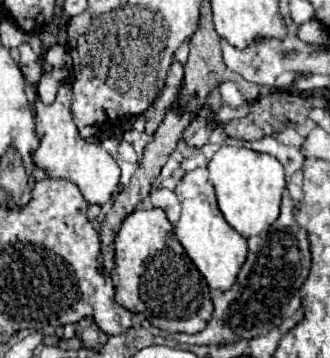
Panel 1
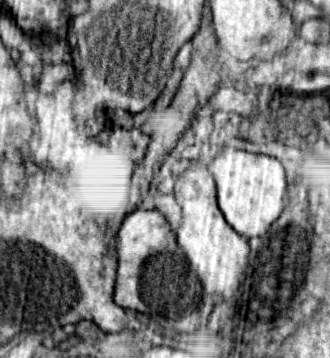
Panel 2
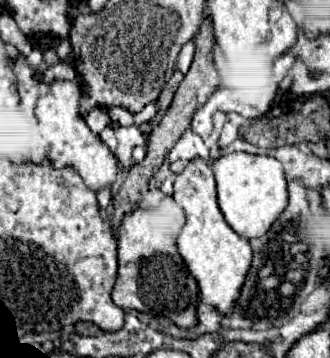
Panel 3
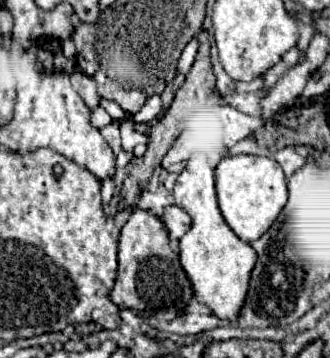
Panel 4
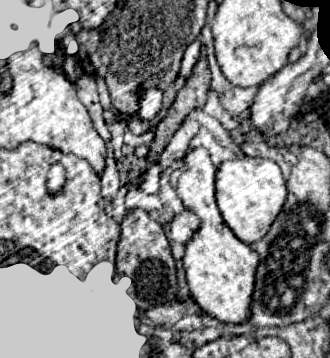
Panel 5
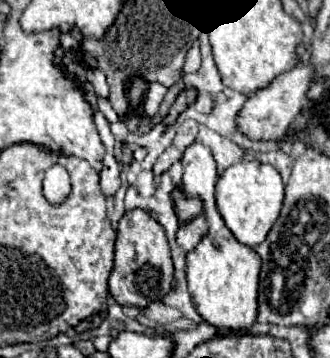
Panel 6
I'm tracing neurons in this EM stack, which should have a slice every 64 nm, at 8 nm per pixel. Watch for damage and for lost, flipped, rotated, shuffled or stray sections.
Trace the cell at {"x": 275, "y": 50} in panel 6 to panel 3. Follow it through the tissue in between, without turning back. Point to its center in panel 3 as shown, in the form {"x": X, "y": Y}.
{"x": 249, "y": 20}

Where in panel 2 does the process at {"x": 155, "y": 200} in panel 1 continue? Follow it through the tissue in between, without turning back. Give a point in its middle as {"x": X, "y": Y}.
{"x": 167, "y": 204}

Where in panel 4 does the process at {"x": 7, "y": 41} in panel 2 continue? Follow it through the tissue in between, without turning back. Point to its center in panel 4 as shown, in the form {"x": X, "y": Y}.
{"x": 5, "y": 17}

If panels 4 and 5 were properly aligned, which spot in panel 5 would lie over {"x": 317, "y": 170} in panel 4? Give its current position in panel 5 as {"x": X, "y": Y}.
{"x": 317, "y": 170}

